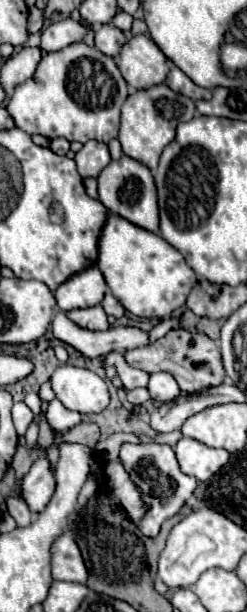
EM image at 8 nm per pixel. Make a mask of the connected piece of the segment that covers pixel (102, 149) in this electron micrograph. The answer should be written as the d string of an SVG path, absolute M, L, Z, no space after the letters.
M88 140L76 152L74 160L78 164L78 172L82 178L90 178L90 176L96 178L110 164L110 152L108 152L108 146L104 142Z

